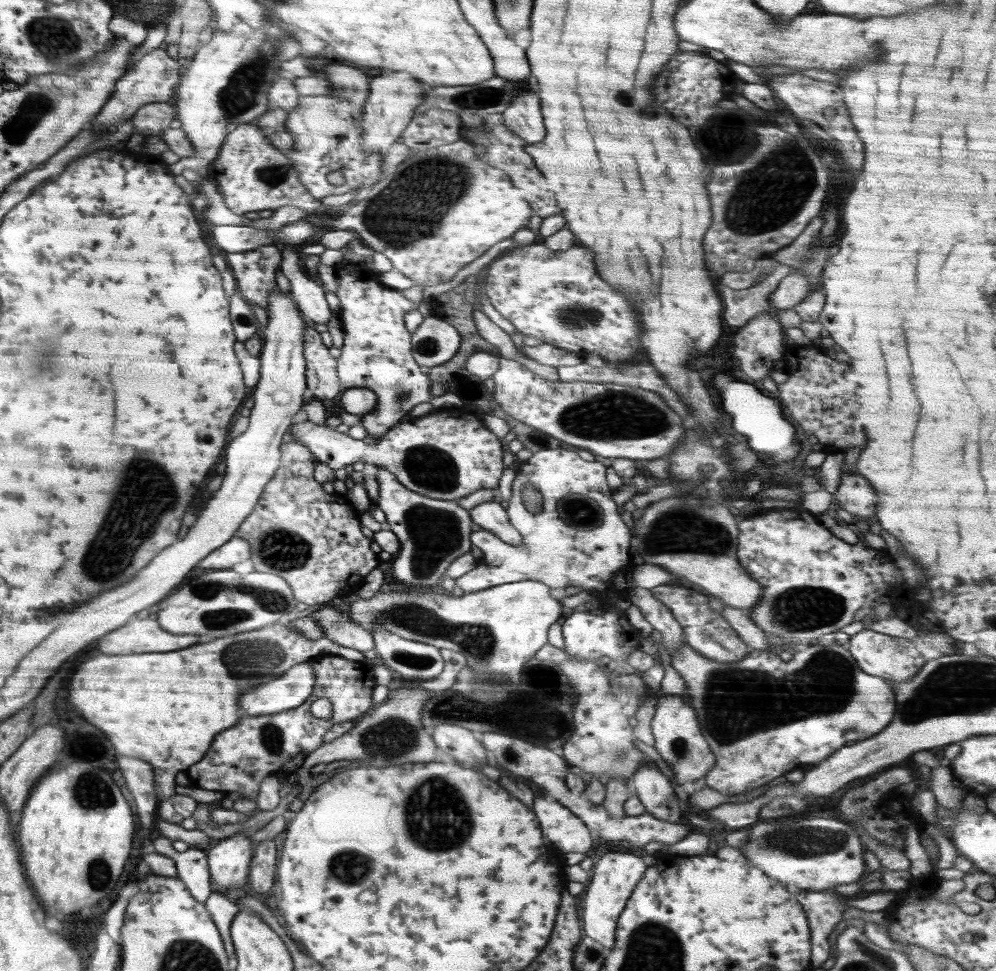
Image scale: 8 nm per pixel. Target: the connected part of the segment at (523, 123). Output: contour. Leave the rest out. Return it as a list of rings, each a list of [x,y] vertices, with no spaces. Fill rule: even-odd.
[[[524,89],[523,93],[516,95],[506,110],[503,110],[502,118],[504,126],[510,132],[514,132],[527,144],[538,144],[546,136],[542,113],[540,112],[539,93]]]

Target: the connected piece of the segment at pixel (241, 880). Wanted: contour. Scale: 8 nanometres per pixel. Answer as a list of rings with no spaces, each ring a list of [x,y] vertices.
[[[238,833],[224,840],[216,839],[214,844],[206,850],[211,881],[216,888],[224,888],[227,891],[229,888],[247,887],[254,851],[251,837]]]

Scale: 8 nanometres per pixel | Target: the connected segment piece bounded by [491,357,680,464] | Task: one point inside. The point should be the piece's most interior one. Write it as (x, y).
(613, 420)

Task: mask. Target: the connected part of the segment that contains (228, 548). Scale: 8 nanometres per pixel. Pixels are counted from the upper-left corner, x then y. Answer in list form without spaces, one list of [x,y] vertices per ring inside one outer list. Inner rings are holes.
[[[234,535],[226,544],[199,561],[198,566],[200,568],[210,568],[210,570],[232,568],[234,564],[250,559],[250,554],[249,544],[243,538]]]

